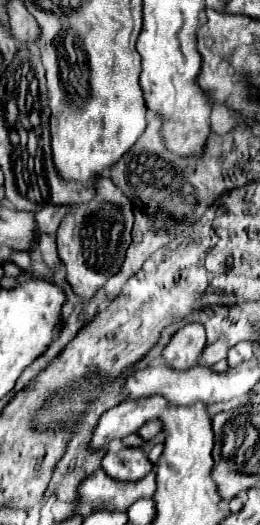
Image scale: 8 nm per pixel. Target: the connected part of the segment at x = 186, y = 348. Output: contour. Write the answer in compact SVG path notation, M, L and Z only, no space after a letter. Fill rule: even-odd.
M190 323L186 327L182 327L166 345L164 349L164 361L172 367L172 369L190 369L196 365L202 349L206 343L206 335L204 335L204 327L198 323Z

